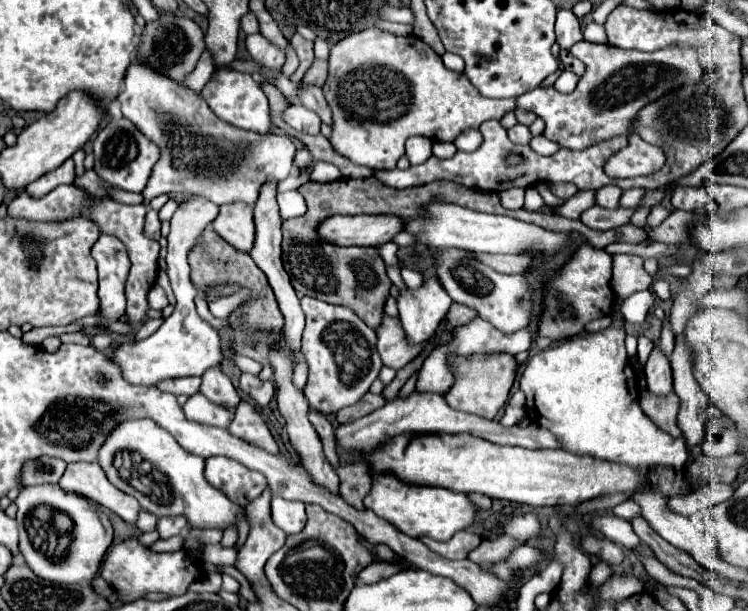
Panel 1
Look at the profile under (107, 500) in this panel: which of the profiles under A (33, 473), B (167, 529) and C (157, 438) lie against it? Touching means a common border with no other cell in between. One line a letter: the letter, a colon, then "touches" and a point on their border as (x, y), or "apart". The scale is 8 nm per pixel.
A: touches (62, 474)
B: apart
C: touches (117, 487)

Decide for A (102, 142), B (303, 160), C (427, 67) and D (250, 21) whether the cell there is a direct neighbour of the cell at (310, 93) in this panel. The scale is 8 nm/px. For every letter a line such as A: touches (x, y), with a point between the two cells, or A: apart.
A: apart
B: apart
C: touches (328, 105)
D: apart

